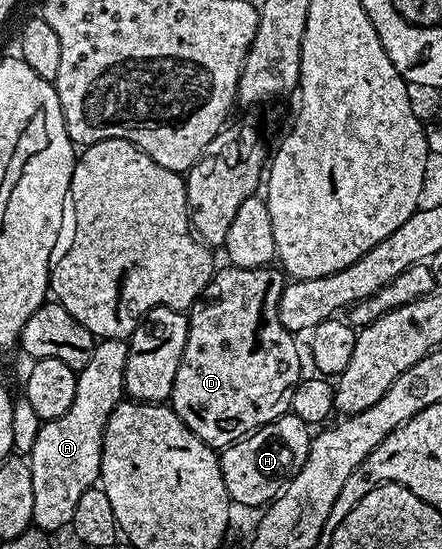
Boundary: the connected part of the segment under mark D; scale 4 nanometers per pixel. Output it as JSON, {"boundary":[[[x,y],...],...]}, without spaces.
{"boundary":[[[228,265],[223,268],[217,268],[213,272],[212,280],[204,288],[202,297],[203,300],[209,301],[209,305],[202,306],[203,304],[201,304],[199,307],[193,308],[188,317],[186,347],[182,351],[182,359],[178,363],[178,375],[174,375],[174,387],[172,388],[172,396],[170,398],[171,409],[180,416],[182,423],[186,423],[188,430],[195,437],[202,439],[217,451],[224,450],[227,445],[233,445],[235,441],[241,441],[248,434],[254,432],[255,429],[261,429],[263,425],[269,425],[271,421],[278,419],[283,413],[289,412],[292,407],[294,391],[302,380],[302,372],[300,373],[300,349],[296,346],[297,338],[293,334],[288,333],[286,327],[282,327],[282,319],[278,319],[278,299],[282,295],[286,284],[285,274],[276,267],[247,269],[237,265]]]}

